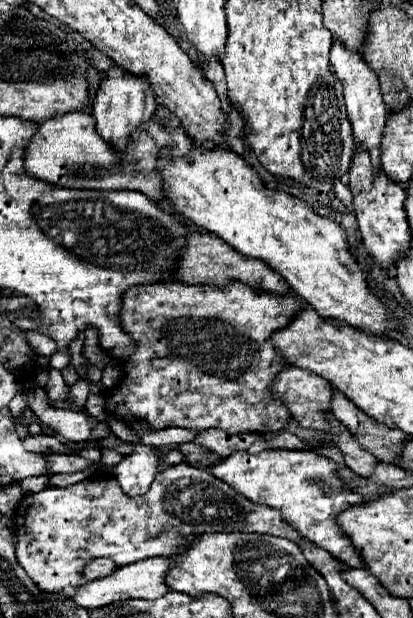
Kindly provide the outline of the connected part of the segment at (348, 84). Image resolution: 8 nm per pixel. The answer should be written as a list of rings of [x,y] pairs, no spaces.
[[[334,40],[334,44],[332,44],[330,64],[332,64],[338,80],[342,82],[342,88],[344,88],[344,100],[346,100],[348,118],[350,118],[350,124],[352,124],[354,142],[356,142],[356,146],[364,148],[370,154],[374,172],[380,172],[380,144],[382,144],[382,134],[384,134],[384,126],[386,126],[386,120],[388,120],[388,110],[386,110],[382,94],[380,94],[378,78],[366,66],[366,62],[362,60],[360,54],[346,50],[338,40]]]

